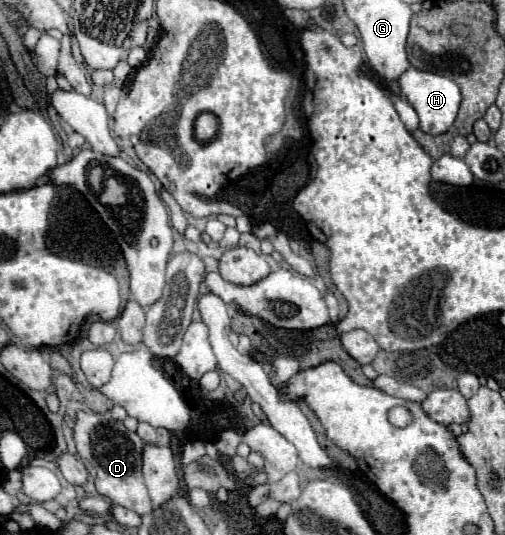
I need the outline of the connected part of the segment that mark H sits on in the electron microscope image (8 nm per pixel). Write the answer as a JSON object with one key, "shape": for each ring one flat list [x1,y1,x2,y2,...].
{"shape":[[410,68,410,70,406,70,406,74,402,74,402,78,398,78,398,84,400,84,402,96,406,96,408,102,414,106,414,110,418,112,420,128,426,134,442,134,454,124,458,108,460,108,460,100,462,100,460,88,454,80,434,74,434,72]]}

